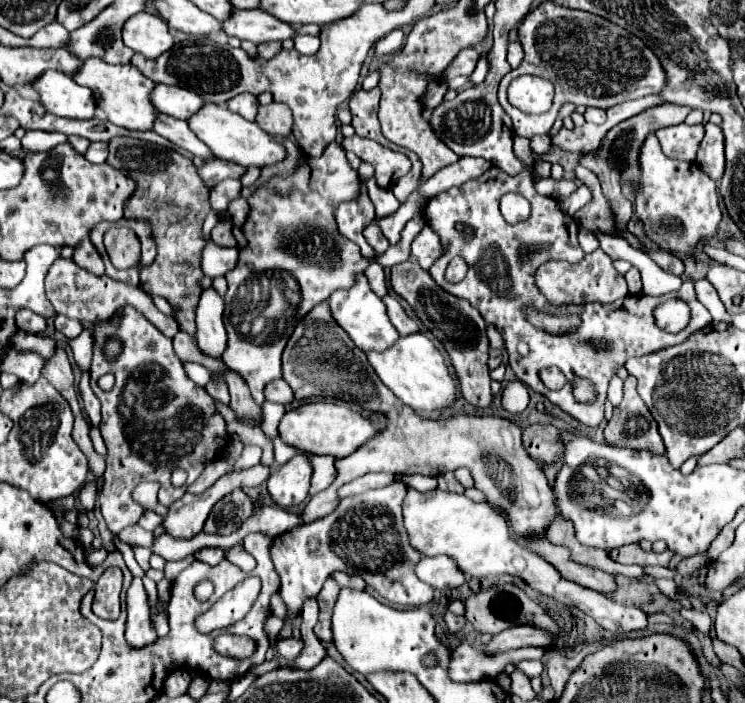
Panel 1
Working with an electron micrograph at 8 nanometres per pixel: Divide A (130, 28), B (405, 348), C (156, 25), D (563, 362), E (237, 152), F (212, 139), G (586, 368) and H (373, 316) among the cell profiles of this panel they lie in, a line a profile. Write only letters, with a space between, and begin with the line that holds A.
A C
B
D G
E F
H

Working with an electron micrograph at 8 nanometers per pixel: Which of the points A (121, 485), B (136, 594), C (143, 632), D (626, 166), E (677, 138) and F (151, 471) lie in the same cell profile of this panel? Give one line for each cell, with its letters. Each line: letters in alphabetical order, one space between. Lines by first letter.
A F
B C
D
E

